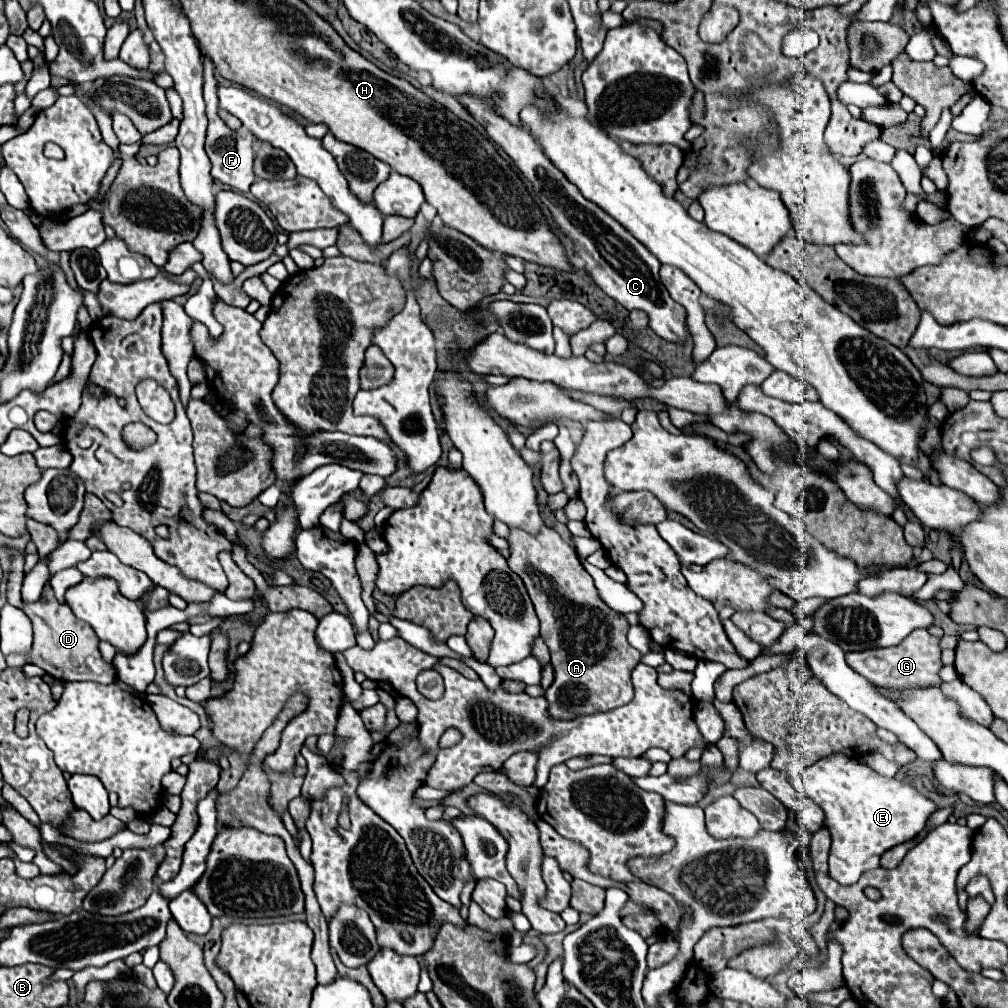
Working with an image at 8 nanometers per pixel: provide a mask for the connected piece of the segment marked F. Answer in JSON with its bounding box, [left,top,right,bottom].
[203,58,255,192]

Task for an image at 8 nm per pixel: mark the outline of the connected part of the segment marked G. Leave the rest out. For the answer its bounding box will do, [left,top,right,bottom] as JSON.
[845,628,941,688]

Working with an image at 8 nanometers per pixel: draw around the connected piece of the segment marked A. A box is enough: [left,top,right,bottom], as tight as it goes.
[505,526,641,720]

